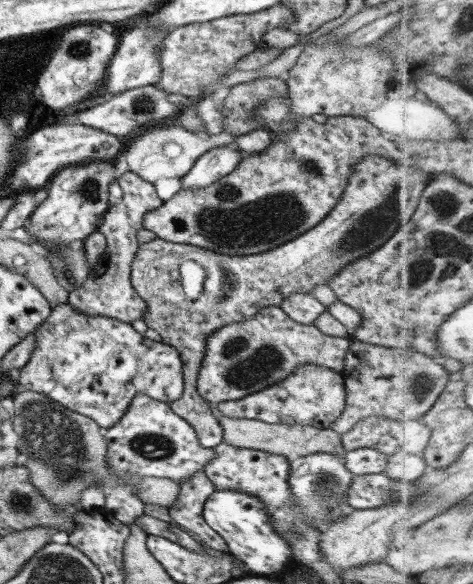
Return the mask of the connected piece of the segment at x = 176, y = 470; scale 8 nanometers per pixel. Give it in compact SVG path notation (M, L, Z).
M142 392L133 397L127 412L117 424L104 430L103 436L108 444L106 461L110 473L118 480L117 486L107 490L104 508L113 512L117 520L128 525L144 513L144 504L133 490L144 476L185 480L204 470L205 465L216 455L212 448L200 445L196 430L182 416L174 413L168 403L155 400Z

